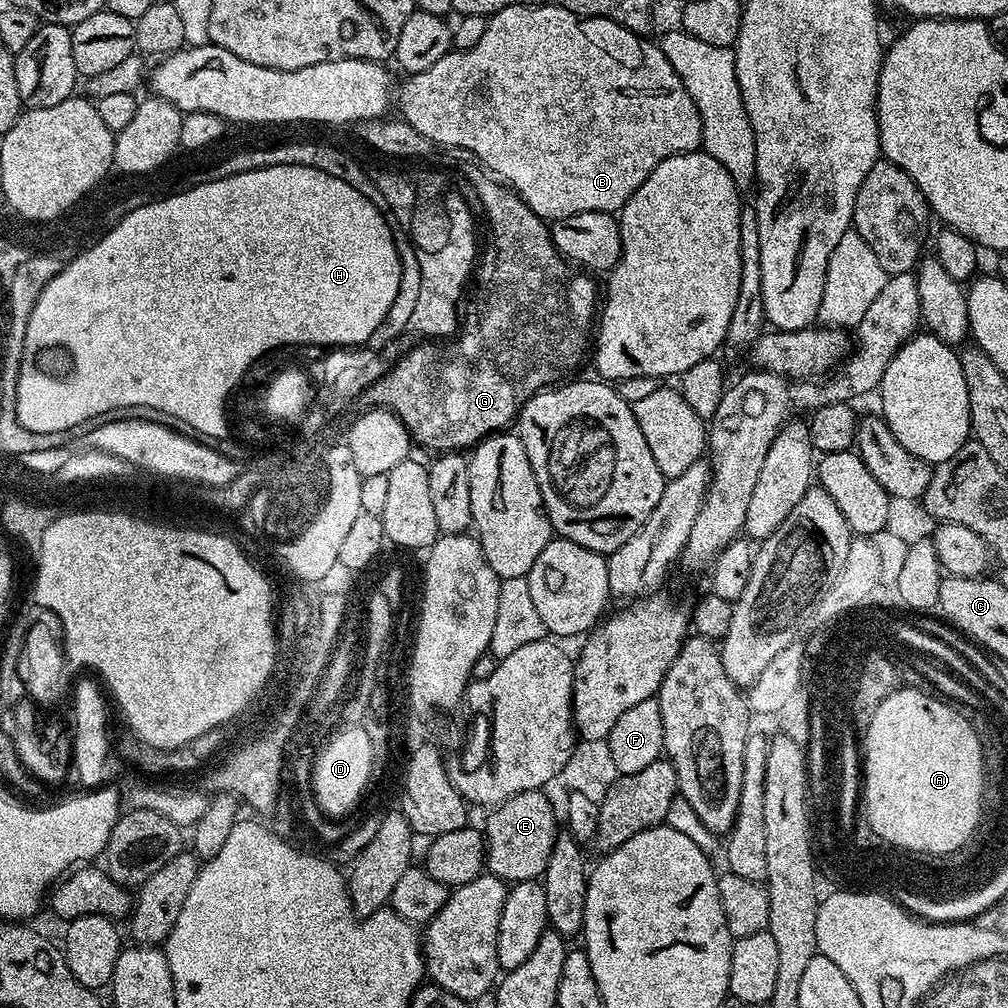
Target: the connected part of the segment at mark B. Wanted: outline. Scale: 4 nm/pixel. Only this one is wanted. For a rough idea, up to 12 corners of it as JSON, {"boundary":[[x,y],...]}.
{"boundary":[[517,2],[398,88],[545,222],[702,122],[659,43]]}

